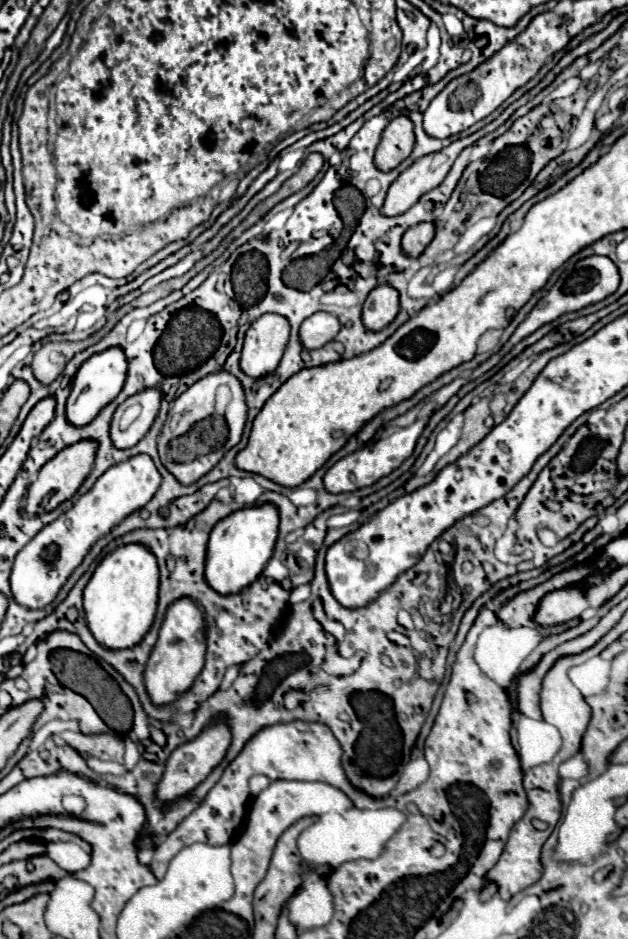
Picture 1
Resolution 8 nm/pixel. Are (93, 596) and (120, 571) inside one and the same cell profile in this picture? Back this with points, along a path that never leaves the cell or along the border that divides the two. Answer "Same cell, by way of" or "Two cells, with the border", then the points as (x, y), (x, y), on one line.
Same cell, by way of (113, 591)

